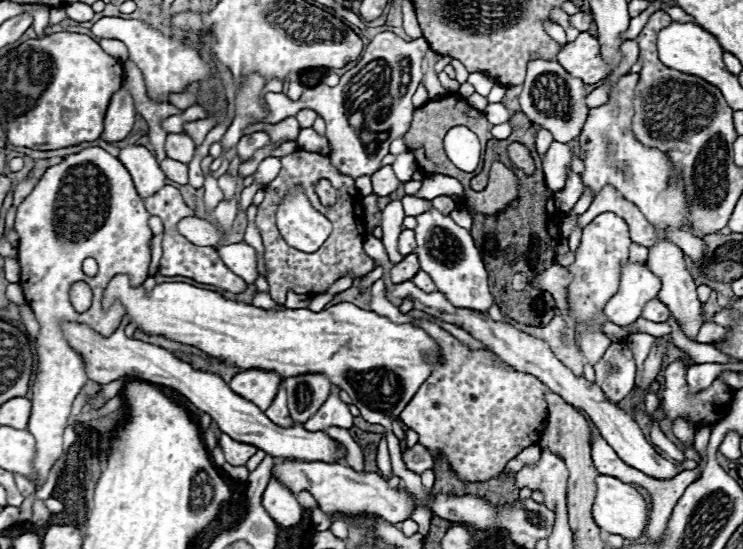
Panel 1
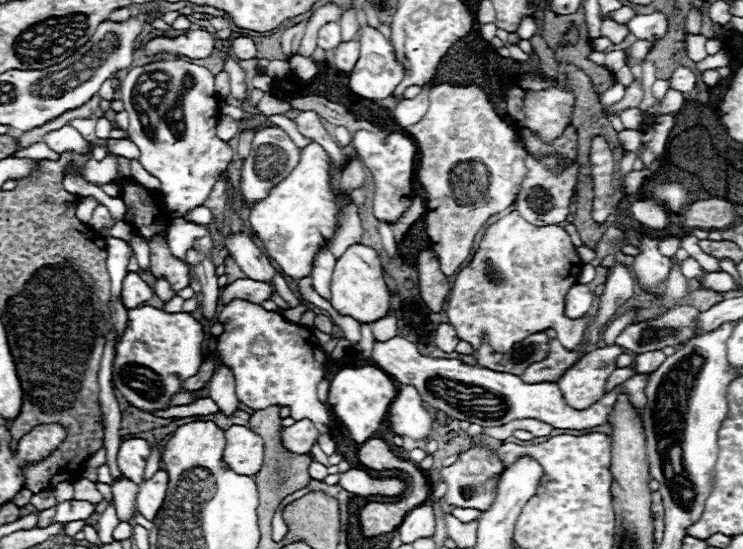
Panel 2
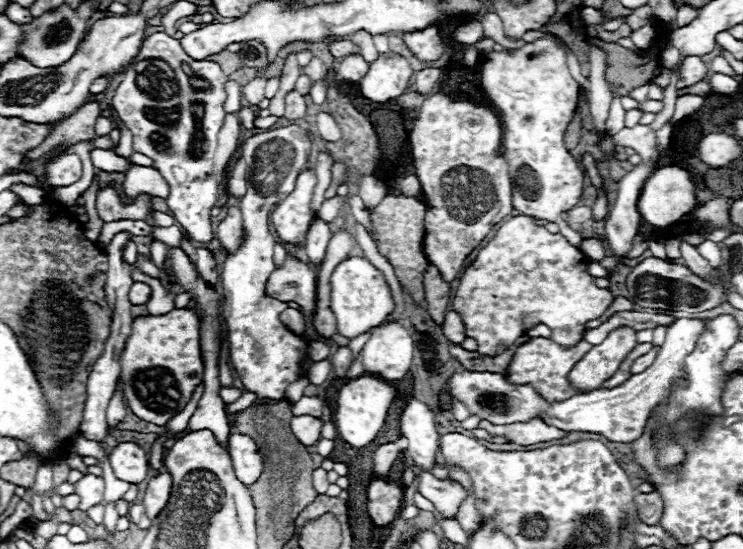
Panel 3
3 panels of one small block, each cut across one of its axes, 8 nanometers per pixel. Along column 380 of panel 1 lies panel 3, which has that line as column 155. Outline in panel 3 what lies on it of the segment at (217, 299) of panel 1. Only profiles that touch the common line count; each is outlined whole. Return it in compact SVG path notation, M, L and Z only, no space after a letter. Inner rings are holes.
M174 308L168 314L134 318L132 334L122 354L122 378L126 382L126 404L142 420L164 426L190 402L204 376L198 328L198 316L190 308Z

